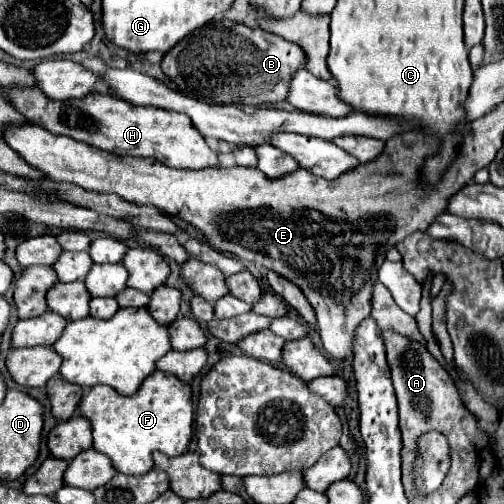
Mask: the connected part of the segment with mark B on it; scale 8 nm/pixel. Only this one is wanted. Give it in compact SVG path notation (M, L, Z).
M214 18L168 50L160 66L180 92L190 98L212 104L258 106L286 98L288 78L304 66L304 52L294 42L276 34L226 18Z

